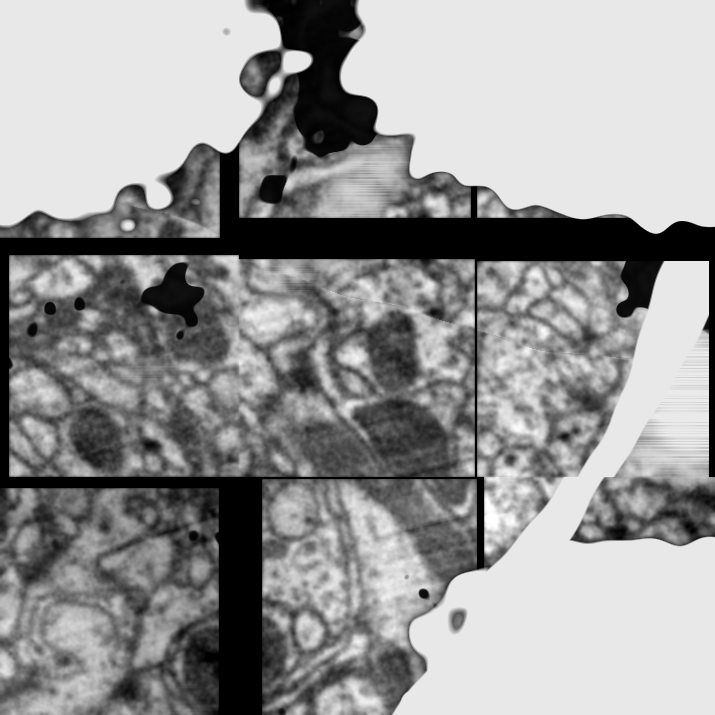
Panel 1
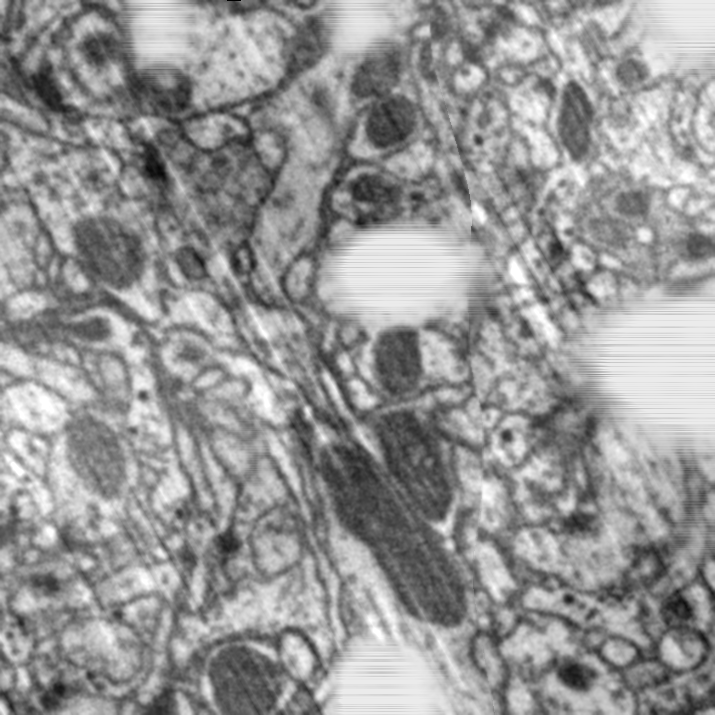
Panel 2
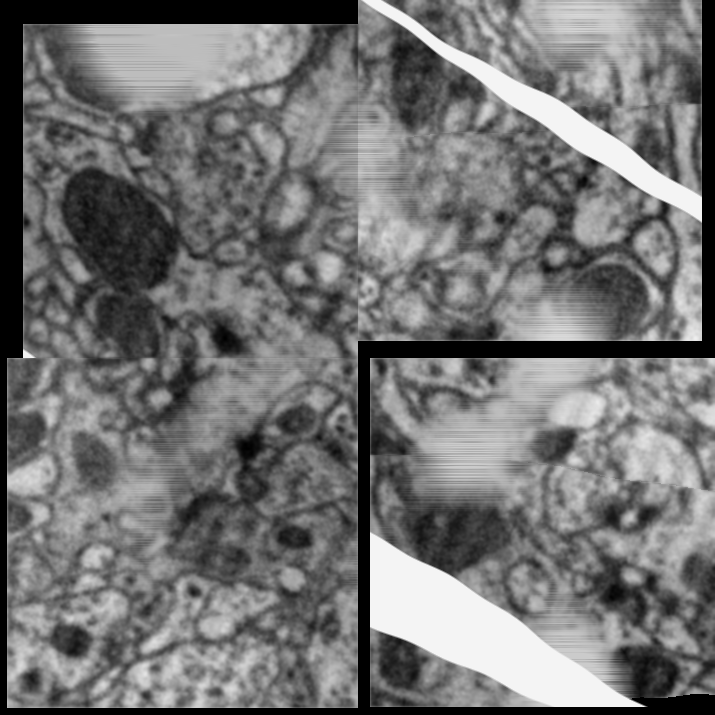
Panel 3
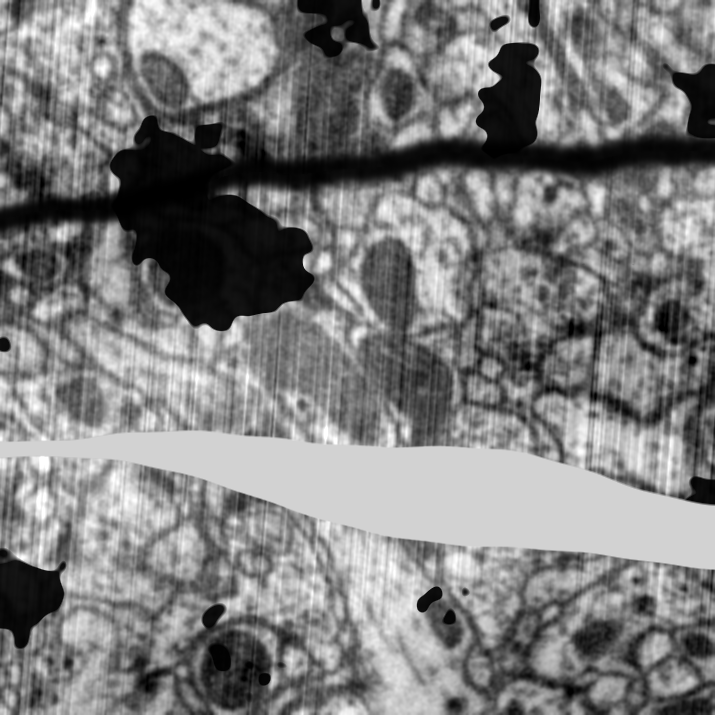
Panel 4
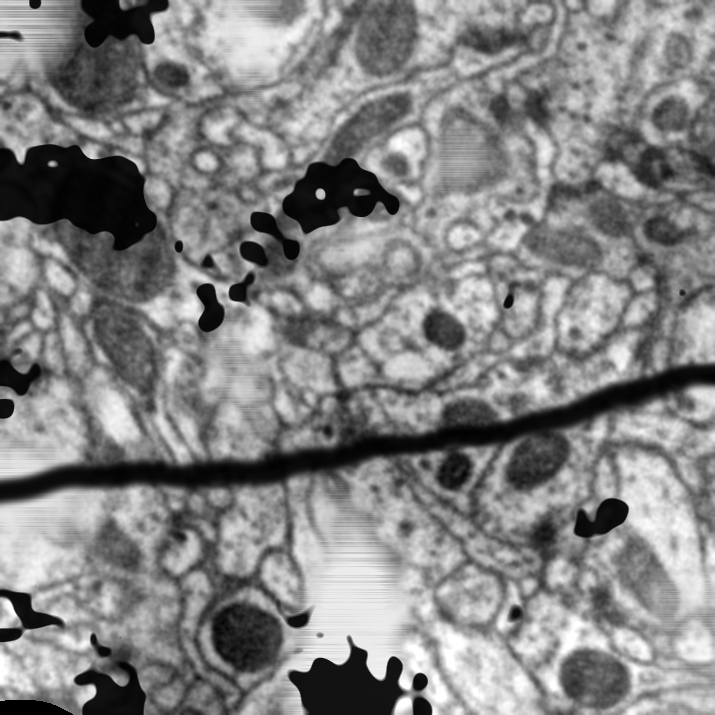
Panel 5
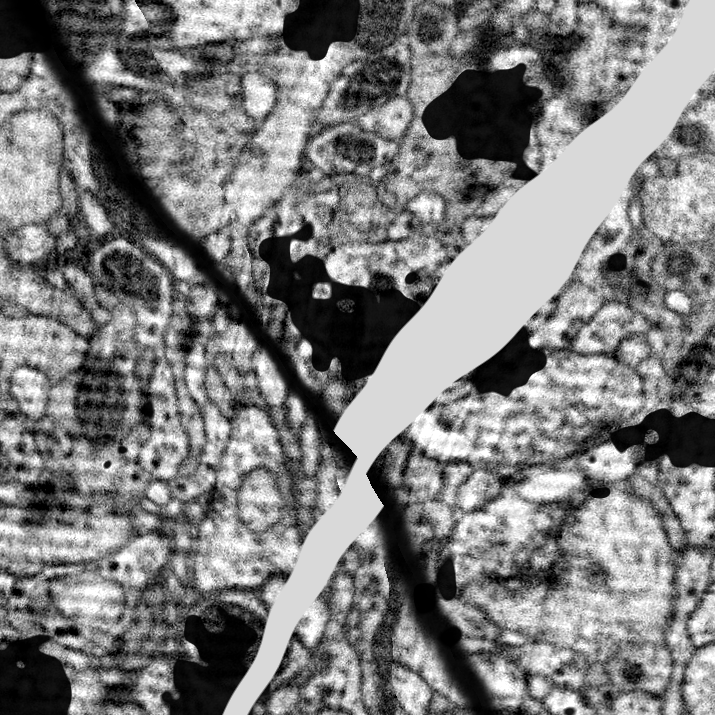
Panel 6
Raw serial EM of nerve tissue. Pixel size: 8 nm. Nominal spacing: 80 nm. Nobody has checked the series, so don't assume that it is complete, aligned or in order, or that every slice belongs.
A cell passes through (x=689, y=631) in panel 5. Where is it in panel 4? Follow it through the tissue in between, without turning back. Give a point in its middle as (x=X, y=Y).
(x=673, y=677)

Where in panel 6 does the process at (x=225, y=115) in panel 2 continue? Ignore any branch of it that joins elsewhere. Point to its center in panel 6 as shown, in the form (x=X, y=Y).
(x=62, y=13)

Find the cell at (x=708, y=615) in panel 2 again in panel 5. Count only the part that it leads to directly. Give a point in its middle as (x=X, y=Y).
(x=652, y=569)

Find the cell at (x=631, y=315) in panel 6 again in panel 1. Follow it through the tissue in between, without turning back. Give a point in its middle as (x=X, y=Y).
(x=535, y=286)

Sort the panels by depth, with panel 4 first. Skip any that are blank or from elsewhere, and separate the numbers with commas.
4, 1, 2, 6, 3, 5

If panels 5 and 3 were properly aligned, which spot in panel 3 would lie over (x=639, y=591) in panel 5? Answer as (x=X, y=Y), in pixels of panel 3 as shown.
(x=692, y=583)

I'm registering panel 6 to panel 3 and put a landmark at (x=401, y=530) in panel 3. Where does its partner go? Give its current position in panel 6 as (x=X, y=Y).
(x=369, y=567)

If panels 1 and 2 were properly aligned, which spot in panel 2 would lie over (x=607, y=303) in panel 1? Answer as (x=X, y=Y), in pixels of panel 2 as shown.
(x=654, y=279)

